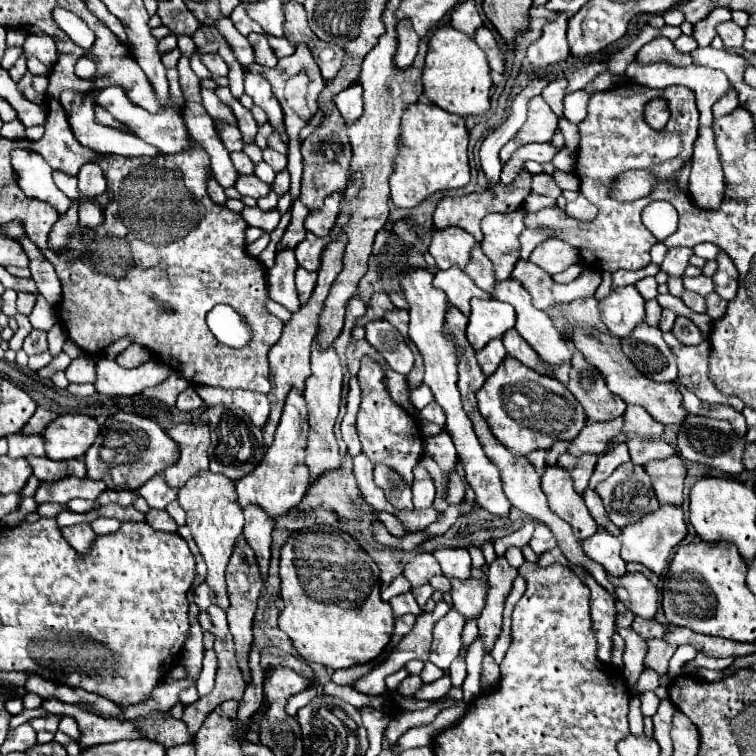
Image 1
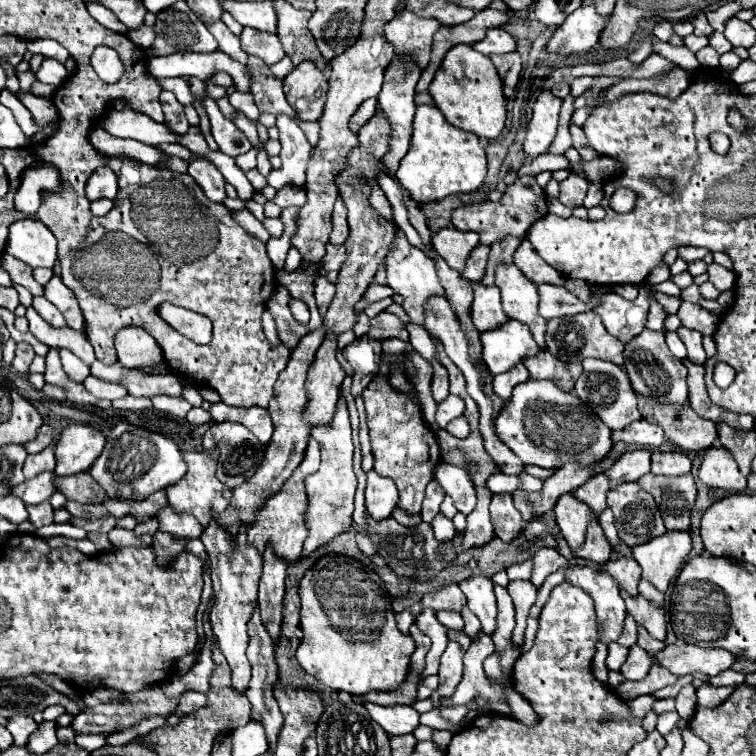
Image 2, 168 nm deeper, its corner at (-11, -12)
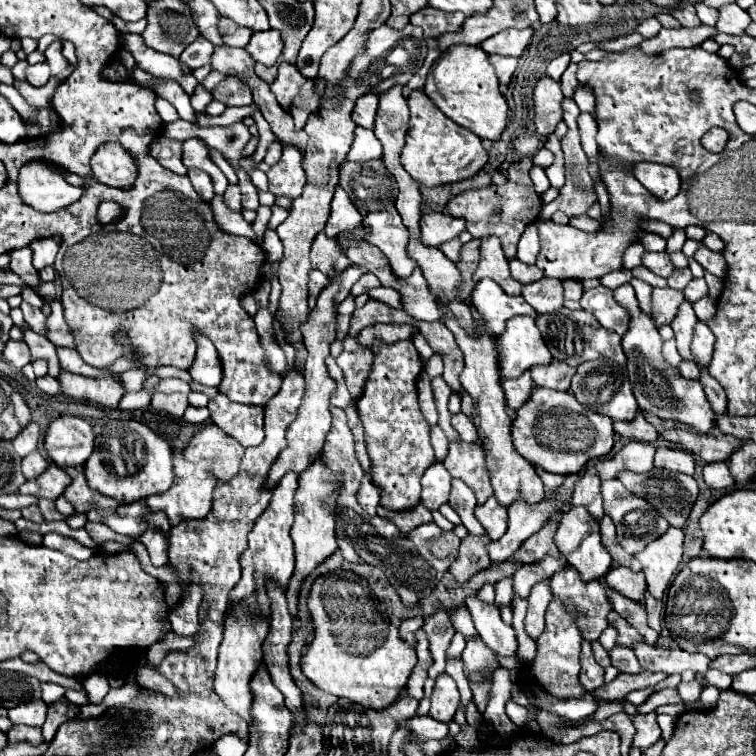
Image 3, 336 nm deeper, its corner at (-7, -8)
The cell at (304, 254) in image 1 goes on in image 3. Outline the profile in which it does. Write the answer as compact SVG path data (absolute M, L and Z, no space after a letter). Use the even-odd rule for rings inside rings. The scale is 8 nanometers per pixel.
M325 232L317 234L311 248L311 268L321 270L325 276L335 276L335 272L343 272L349 266L351 262L339 250L337 242L327 238Z

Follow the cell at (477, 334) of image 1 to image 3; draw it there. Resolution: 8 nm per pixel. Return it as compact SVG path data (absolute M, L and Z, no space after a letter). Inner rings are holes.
M531 316L511 318L507 330L497 338L497 348L501 356L501 376L505 378L519 378L525 370L551 364L553 360Z

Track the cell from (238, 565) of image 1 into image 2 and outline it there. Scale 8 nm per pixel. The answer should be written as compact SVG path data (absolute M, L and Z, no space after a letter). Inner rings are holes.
M259 606L255 608L251 620L249 620L249 626L247 626L247 634L249 634L249 648L247 648L247 658L253 666L253 678L249 682L249 688L247 688L247 698L253 706L251 710L251 718L253 720L259 720L263 726L265 726L265 734L267 734L267 740L269 740L269 748L273 750L275 748L275 738L281 730L281 724L283 724L283 716L279 712L279 706L275 702L275 696L273 696L273 686L277 684L279 676L277 676L277 664L275 664L275 644L271 644L271 636L267 636L267 630L263 628L263 620L261 620L261 614L259 614Z

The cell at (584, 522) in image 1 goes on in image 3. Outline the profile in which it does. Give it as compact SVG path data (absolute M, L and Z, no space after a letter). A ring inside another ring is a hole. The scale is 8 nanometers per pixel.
M573 506L569 512L563 514L557 534L555 534L555 544L561 552L561 556L567 560L567 564L573 566L583 576L583 580L599 580L613 568L611 554L601 544L599 524L595 518L591 518L587 514L587 510L583 506Z

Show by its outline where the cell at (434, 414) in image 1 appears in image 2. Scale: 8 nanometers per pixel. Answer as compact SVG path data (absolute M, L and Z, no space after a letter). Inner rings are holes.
M459 416L459 418L455 418L455 420L451 420L449 424L447 424L447 428L445 428L451 436L455 436L455 438L463 438L463 436L469 436L469 424L467 424L467 420L463 418L463 416Z

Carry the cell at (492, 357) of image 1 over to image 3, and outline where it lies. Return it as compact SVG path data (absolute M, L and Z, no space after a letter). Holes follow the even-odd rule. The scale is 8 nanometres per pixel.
M525 372L521 378L515 378L515 380L503 378L501 386L503 386L505 396L507 396L507 406L511 410L519 410L531 398L533 380L531 380L531 374Z

